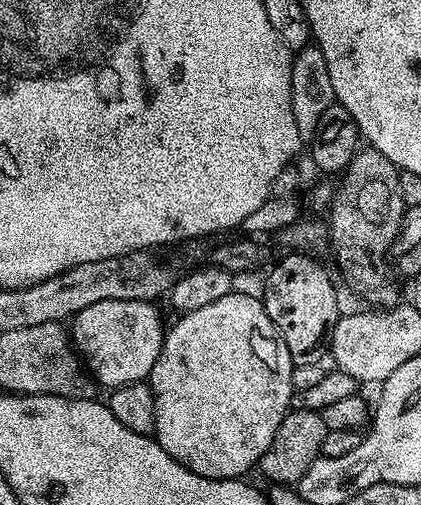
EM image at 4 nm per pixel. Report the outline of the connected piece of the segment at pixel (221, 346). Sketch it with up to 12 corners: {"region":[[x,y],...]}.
{"region":[[234,291],[168,326],[155,440],[244,478],[294,395],[264,304]]}

